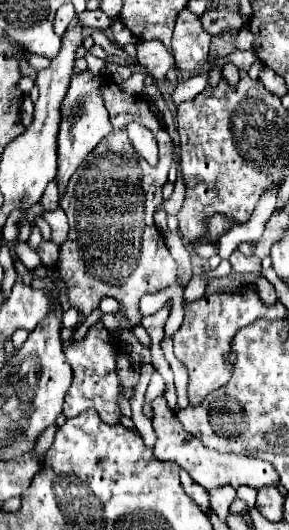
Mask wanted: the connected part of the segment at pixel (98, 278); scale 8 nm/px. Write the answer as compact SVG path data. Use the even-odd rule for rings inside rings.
M104 80L100 94L110 112L112 132L80 164L80 170L76 170L60 200L60 208L70 222L70 234L60 248L58 268L68 284L70 306L88 316L98 308L104 296L112 296L126 308L130 324L138 326L142 320L138 308L140 298L144 294L156 294L176 282L176 262L152 220L162 204L162 186L168 182L172 140L144 96L126 94L112 80ZM130 122L144 124L156 136L160 148L160 162L156 166L150 166L132 148L126 134Z

